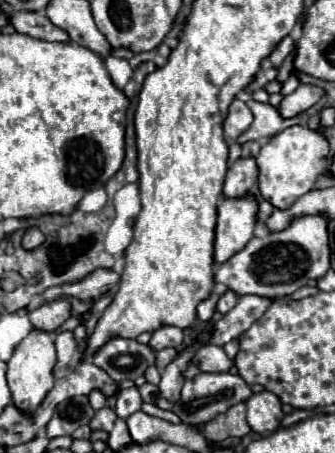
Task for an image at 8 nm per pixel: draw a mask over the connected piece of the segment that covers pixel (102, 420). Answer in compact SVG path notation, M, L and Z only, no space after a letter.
M105 405L105 407L101 407L101 409L95 413L95 417L91 419L91 429L93 429L93 431L103 429L103 431L107 431L107 433L109 433L109 431L113 429L115 419L117 419L115 411L113 411L109 405Z

